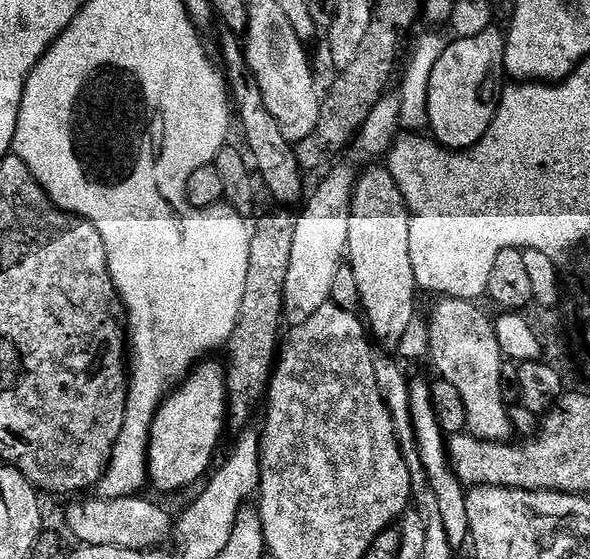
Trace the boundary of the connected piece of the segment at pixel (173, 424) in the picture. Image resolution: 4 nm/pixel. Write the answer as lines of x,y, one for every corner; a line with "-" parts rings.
217,359
200,362
166,397
153,420
149,432
149,481
161,493
177,493
195,484
201,476
204,478
221,445
221,436
227,433
226,366
213,360

